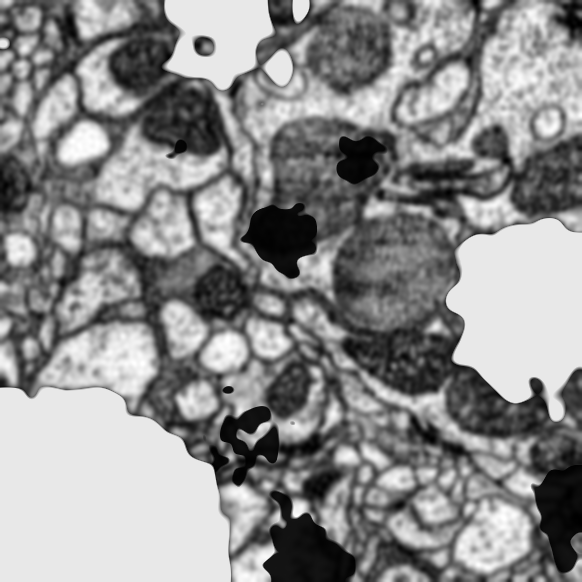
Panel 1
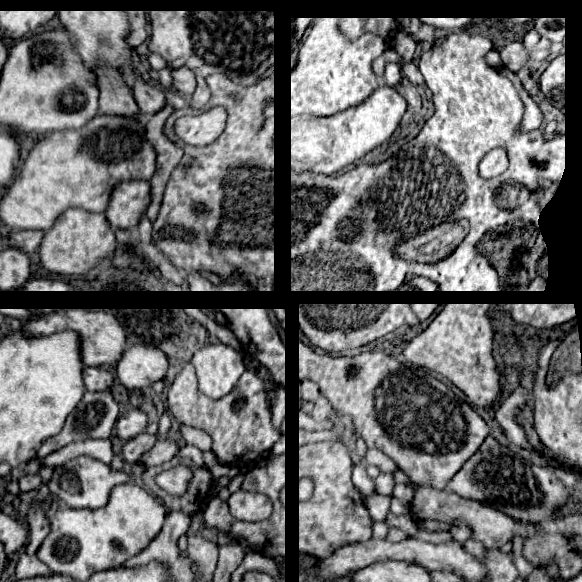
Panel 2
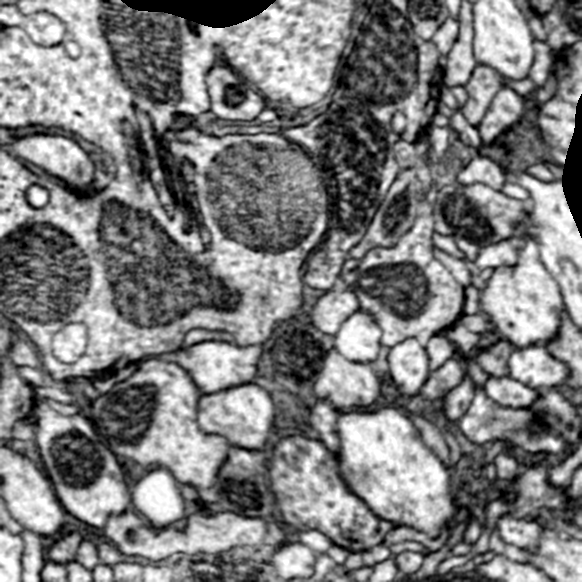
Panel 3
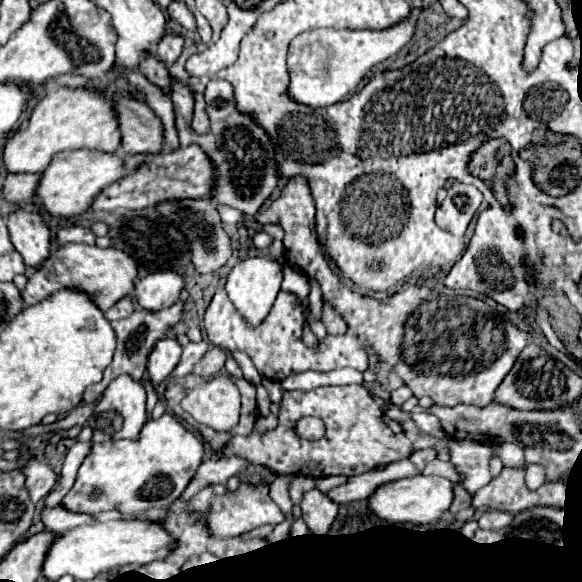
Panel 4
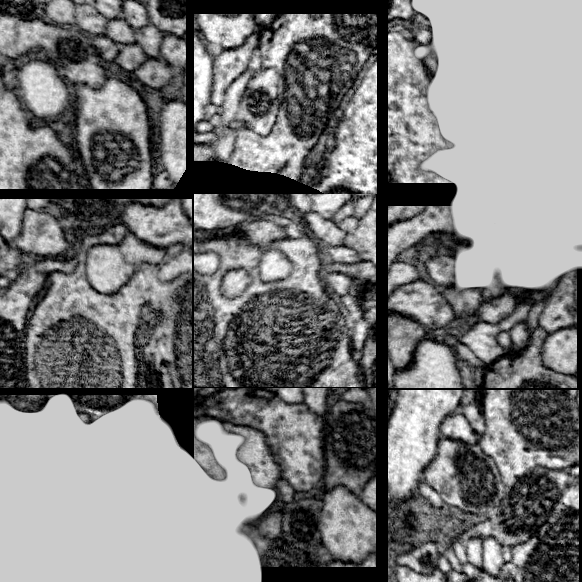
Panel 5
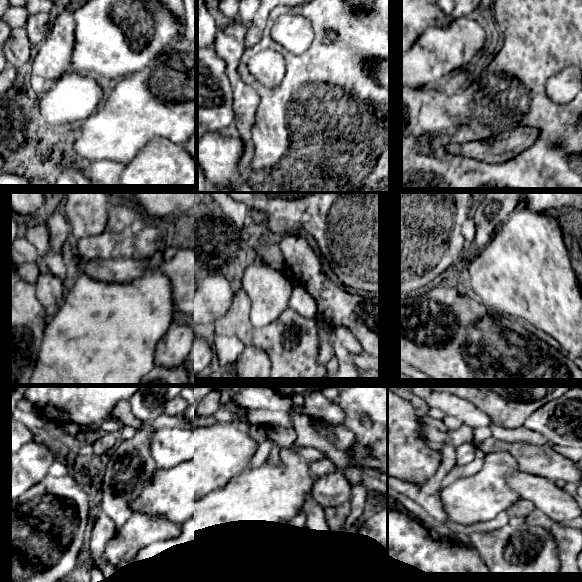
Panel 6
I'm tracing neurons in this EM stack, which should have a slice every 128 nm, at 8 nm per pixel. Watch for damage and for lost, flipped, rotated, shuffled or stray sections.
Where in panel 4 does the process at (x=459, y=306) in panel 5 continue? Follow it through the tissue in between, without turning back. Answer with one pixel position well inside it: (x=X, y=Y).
(x=212, y=362)

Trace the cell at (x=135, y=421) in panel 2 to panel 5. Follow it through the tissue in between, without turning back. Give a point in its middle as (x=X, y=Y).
(x=563, y=351)

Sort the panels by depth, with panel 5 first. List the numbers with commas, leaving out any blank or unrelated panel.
5, 3, 1, 6, 2, 4

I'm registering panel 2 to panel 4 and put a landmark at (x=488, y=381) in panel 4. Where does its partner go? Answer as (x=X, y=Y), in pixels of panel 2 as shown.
(x=444, y=460)

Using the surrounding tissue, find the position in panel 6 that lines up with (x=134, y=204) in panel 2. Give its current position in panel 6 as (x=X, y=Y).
(x=211, y=148)

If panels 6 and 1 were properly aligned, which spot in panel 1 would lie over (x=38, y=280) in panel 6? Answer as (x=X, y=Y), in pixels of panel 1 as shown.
(x=21, y=325)

